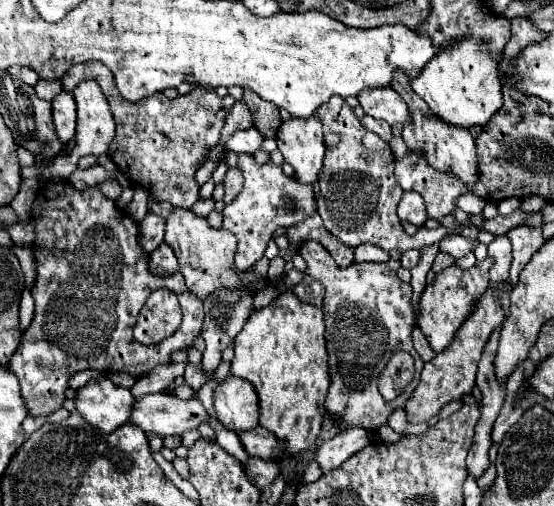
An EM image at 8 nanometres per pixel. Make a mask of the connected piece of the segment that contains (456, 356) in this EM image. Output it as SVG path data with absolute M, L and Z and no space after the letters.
M487 291L485 297L481 297L481 303L477 303L477 309L473 311L473 315L469 315L469 319L455 333L453 343L445 351L435 355L429 363L425 363L419 387L413 391L411 399L405 403L405 413L407 413L409 423L429 421L431 417L435 417L439 413L439 409L443 405L471 393L471 389L475 385L477 363L481 359L483 345L487 343L491 331L499 323L503 323L503 313L501 313L501 309L497 309L497 301L493 301L493 297L489 297L489 291Z

